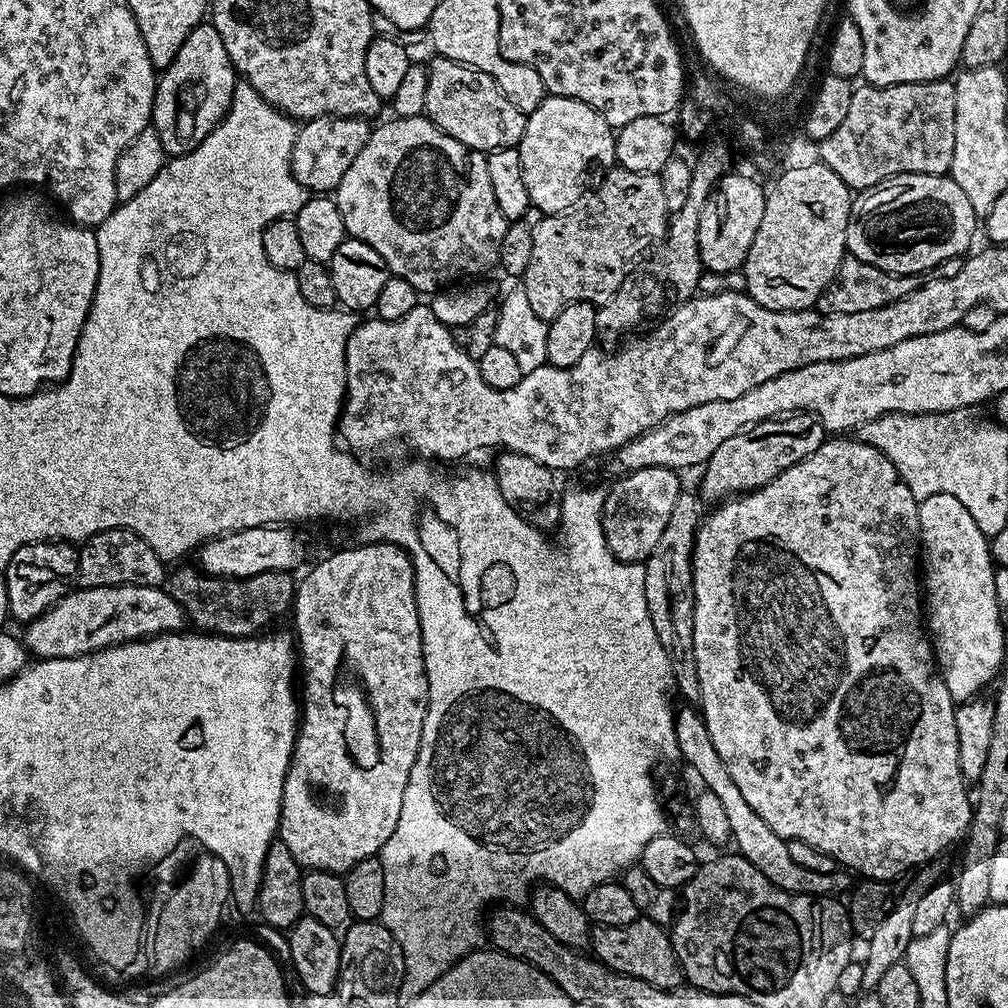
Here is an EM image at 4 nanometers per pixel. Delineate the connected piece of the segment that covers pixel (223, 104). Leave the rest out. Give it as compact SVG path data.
M202 22L190 30L186 42L182 42L182 50L174 54L174 62L159 73L156 82L150 124L156 129L158 138L162 138L162 146L169 157L194 150L220 125L232 107L237 83L238 73L232 67L224 39L216 27L210 22Z

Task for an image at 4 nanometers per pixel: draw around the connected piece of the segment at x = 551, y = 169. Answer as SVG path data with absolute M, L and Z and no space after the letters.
M551 94L545 95L543 102L533 112L527 113L527 118L526 130L522 134L518 147L528 203L542 214L565 212L585 195L589 187L588 171L591 168L607 170L616 164L616 132L606 122L606 118L602 118L598 110L586 106L586 102Z

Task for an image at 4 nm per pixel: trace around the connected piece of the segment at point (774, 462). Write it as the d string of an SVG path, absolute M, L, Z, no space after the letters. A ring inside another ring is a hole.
M793 412L775 420L763 420L761 424L734 434L734 438L726 438L726 442L722 442L722 446L710 454L707 464L702 468L704 477L698 487L699 499L706 502L720 500L723 496L732 498L737 494L754 492L778 478L778 474L790 466L802 462L802 458L814 454L814 450L818 450L825 439L822 422L811 412Z

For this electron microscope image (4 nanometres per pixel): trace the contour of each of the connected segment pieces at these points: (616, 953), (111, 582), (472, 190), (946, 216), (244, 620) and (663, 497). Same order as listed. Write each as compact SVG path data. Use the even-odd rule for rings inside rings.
M637 918L626 926L596 926L590 932L590 952L621 976L633 976L655 988L676 990L685 983L671 935L661 925Z
M111 528L105 532L99 532L91 540L83 541L79 545L76 580L82 588L118 586L119 584L154 588L165 583L166 564L158 558L158 554L154 554L154 550L150 550L145 540L138 538L138 534L125 528Z
M427 115L414 118L388 118L381 128L373 127L368 133L366 146L362 146L358 158L354 158L354 162L350 162L350 170L346 170L346 174L342 174L342 182L334 190L334 199L342 214L345 233L353 240L366 242L366 246L374 246L374 250L378 250L378 254L382 254L389 273L398 278L406 278L406 282L410 282L410 286L414 286L417 293L435 294L455 285L461 278L479 277L476 276L479 272L488 272L492 267L495 269L499 265L502 234L506 234L510 222L502 214L502 210L498 210L498 201L494 199L494 190L490 186L487 155L475 152L473 148L462 146L462 142L450 138L441 128L434 126Z
M898 174L888 180L883 180L880 184L875 184L872 188L865 188L855 193L852 202L852 213L846 226L846 252L847 255L858 258L862 262L870 262L870 266L878 266L882 270L892 272L896 276L914 276L924 274L924 271L935 270L944 260L949 260L955 256L963 257L969 251L968 247L972 244L972 235L978 232L978 217L974 206L970 206L970 201L966 199L966 194L958 187L958 182L954 182L951 175L931 176L930 174Z
M199 567L171 569L166 580L166 591L182 606L185 617L192 620L197 629L218 636L259 636L271 620L276 620L284 611L291 609L296 595L297 581L292 580L293 573L287 572L263 572L247 576L241 580L233 580L230 576L210 576L200 571Z
M643 467L642 470L621 475L620 480L607 489L601 528L606 534L608 549L620 561L643 563L657 546L682 491L678 476L673 468Z

